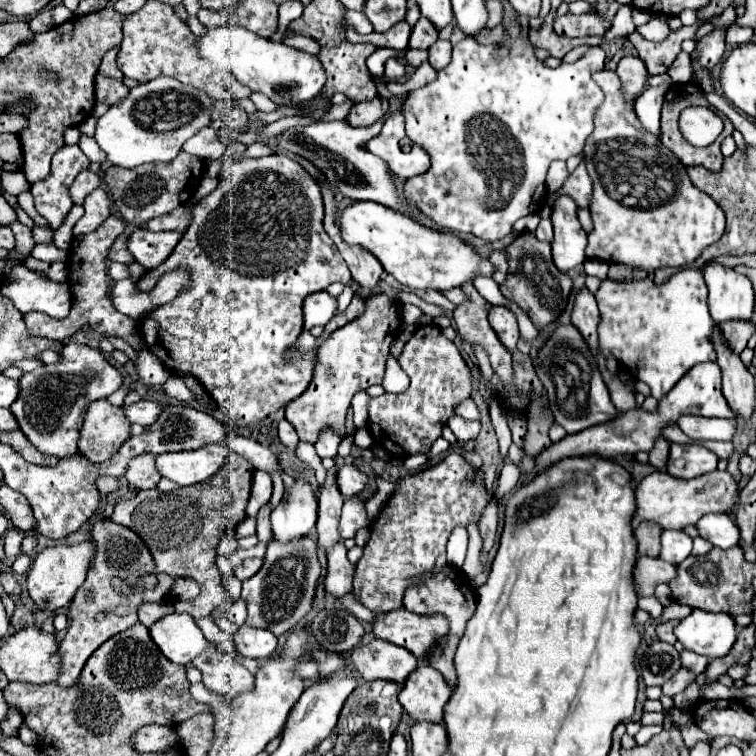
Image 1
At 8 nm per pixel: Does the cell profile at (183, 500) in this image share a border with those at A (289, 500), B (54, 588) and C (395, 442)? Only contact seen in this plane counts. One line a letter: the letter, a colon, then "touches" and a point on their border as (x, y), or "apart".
A: apart
B: apart
C: apart

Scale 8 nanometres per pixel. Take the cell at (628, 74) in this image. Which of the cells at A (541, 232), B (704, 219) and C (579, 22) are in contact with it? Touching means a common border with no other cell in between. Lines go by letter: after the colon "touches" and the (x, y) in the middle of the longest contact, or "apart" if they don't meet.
A: apart
B: touches (620, 87)
C: apart

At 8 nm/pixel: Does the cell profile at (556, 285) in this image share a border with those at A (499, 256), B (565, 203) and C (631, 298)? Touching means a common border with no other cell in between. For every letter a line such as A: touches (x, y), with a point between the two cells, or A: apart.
A: touches (507, 266)
B: touches (553, 261)
C: apart

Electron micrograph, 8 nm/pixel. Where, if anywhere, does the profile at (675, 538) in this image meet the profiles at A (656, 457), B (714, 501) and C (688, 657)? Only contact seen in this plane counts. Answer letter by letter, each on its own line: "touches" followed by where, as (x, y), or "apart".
A: apart
B: touches (673, 528)
C: apart

